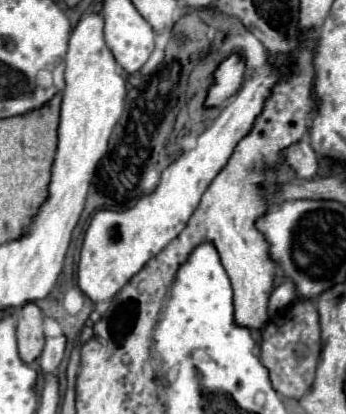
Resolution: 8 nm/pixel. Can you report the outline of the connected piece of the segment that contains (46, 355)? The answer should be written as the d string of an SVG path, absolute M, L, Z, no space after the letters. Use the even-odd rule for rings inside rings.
M65 335L47 339L45 349L41 353L41 369L43 369L43 373L55 371L55 367L61 363L61 359L65 355L65 345L67 345L67 337Z

